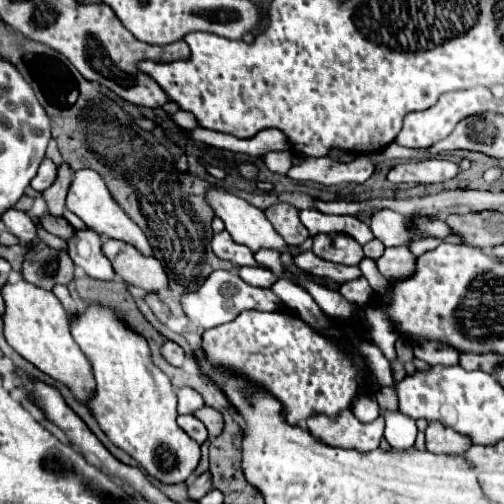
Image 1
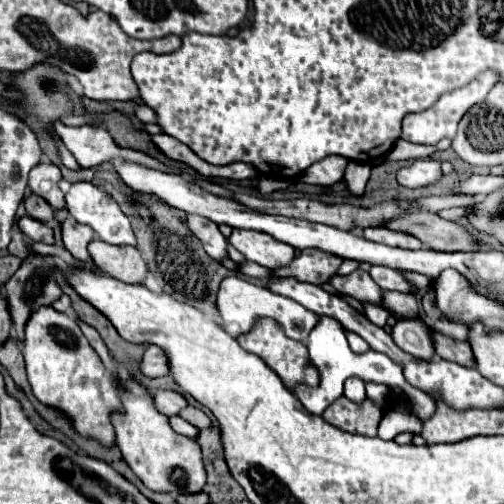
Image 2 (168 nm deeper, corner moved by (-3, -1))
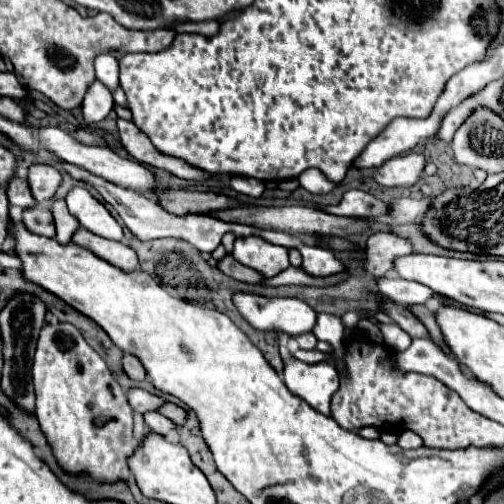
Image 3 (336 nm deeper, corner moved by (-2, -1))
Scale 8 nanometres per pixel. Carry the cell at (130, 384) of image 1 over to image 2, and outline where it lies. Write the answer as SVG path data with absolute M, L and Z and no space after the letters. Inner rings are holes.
M120 391L120 399L124 405L124 413L114 415L114 429L116 429L116 445L122 451L124 461L136 473L136 477L152 491L170 493L170 495L190 495L204 491L206 485L206 471L202 463L200 447L194 439L182 437L172 431L168 425L168 417L160 415L154 407L150 393L140 397L132 395L132 391Z

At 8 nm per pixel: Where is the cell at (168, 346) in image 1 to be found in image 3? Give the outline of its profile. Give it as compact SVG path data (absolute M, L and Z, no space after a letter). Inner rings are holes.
M125 355L123 357L123 369L135 381L145 381L145 377L147 377L147 371L145 371L143 363L133 355Z

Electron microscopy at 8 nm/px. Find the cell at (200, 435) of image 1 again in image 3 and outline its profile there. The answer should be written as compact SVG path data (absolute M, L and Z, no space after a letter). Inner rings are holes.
M155 411L155 413L145 413L143 417L145 417L147 427L149 427L151 431L161 433L161 435L169 435L171 431L175 431L175 429L177 429L177 425L173 425L173 423L171 423L171 419L167 419L165 415L159 415L157 411Z

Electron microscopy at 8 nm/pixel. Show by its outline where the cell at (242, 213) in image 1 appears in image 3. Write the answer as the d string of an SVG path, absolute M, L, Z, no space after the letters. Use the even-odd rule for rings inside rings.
M257 235L237 237L231 255L241 265L257 269L265 277L275 277L277 273L281 273L283 269L287 269L291 265L289 255L287 255L287 247L273 245Z

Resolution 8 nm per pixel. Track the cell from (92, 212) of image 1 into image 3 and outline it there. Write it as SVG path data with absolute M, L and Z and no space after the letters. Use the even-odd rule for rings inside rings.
M73 187L65 201L69 211L79 219L81 227L111 241L123 239L123 227L113 219L113 215L105 209L105 205L97 201L87 189Z

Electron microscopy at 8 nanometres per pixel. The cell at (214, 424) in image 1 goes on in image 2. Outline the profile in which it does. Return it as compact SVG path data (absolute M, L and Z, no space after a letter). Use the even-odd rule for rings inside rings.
M184 407L180 413L178 413L182 419L186 419L188 423L192 423L194 427L198 427L198 429L206 429L206 427L210 427L210 419L206 417L206 413L204 411L200 411L200 409L196 409L196 407Z

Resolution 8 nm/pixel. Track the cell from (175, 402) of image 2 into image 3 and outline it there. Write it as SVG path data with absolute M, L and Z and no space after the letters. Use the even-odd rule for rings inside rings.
M129 389L127 393L127 399L129 399L129 405L139 411L139 413L147 413L147 411L159 411L167 401L159 395L153 395L149 391L143 391L143 389Z

